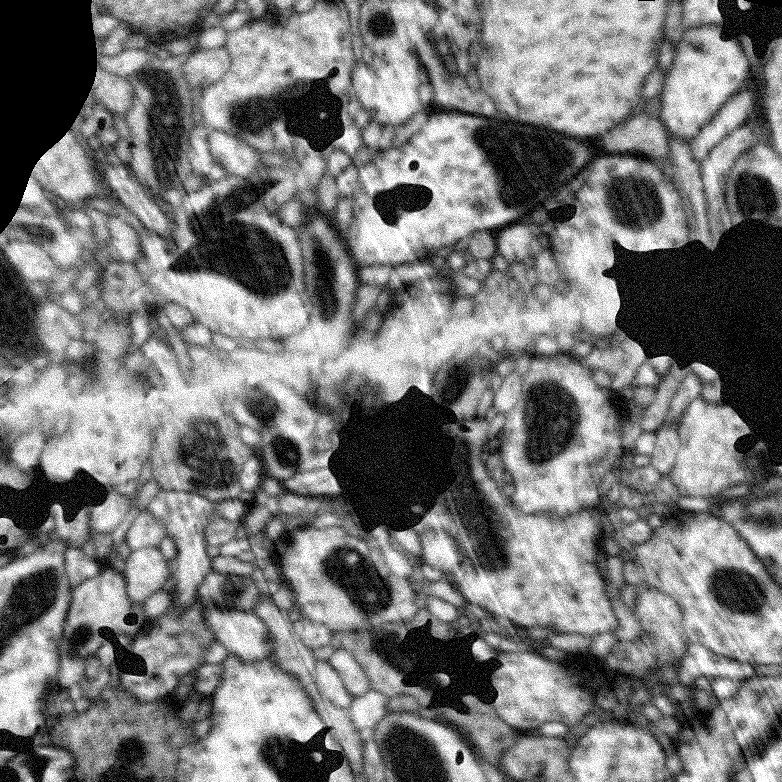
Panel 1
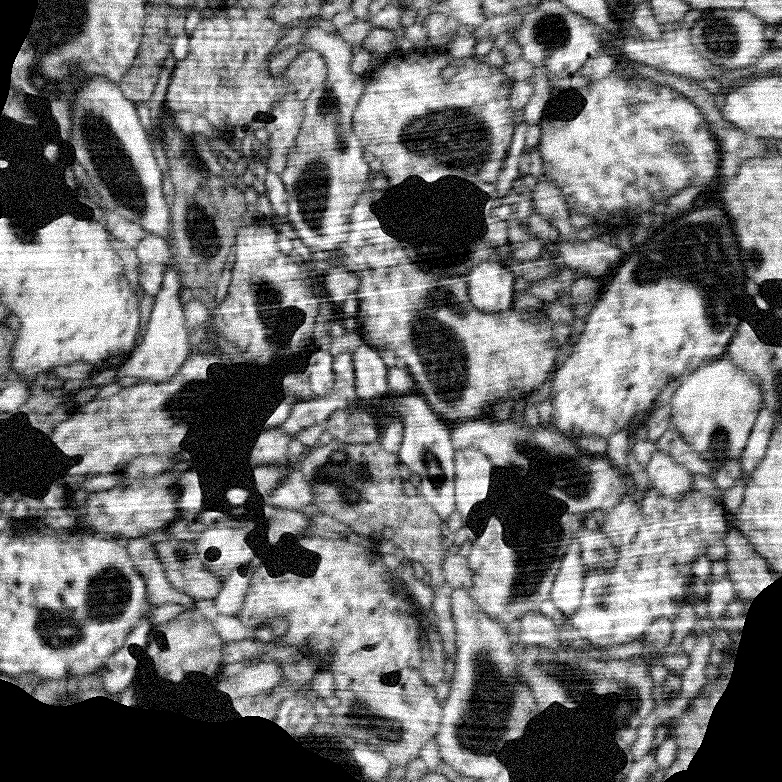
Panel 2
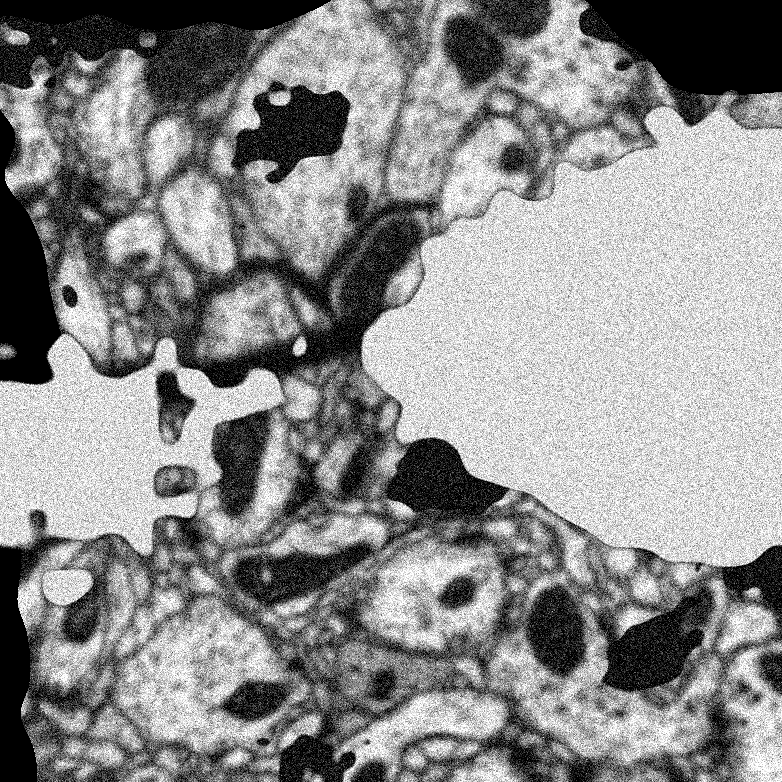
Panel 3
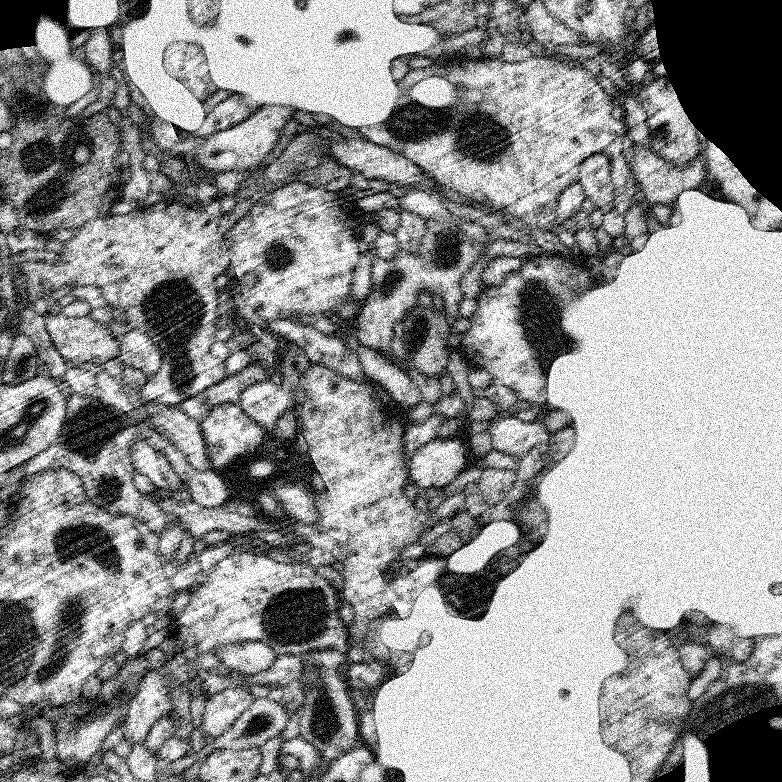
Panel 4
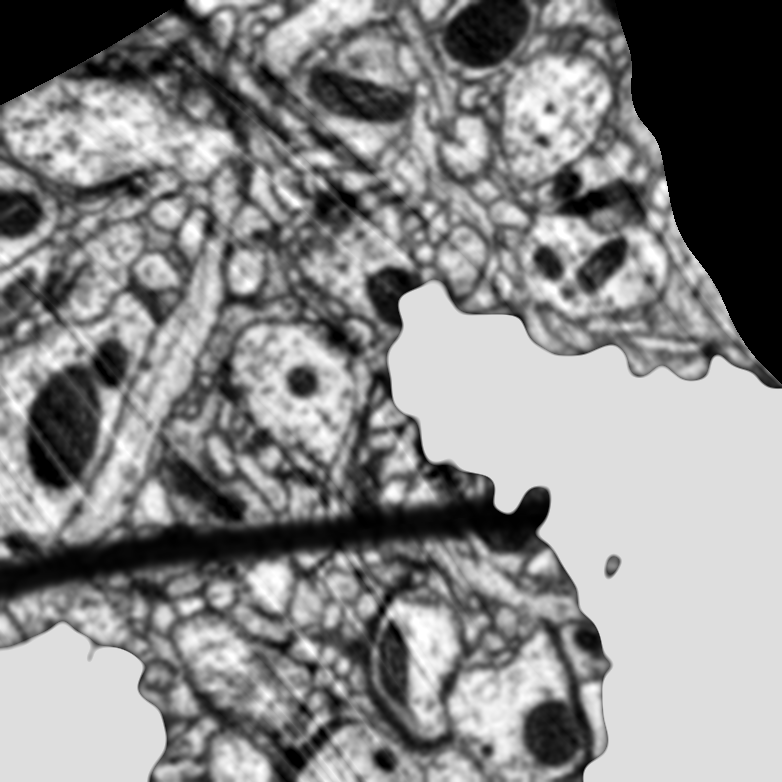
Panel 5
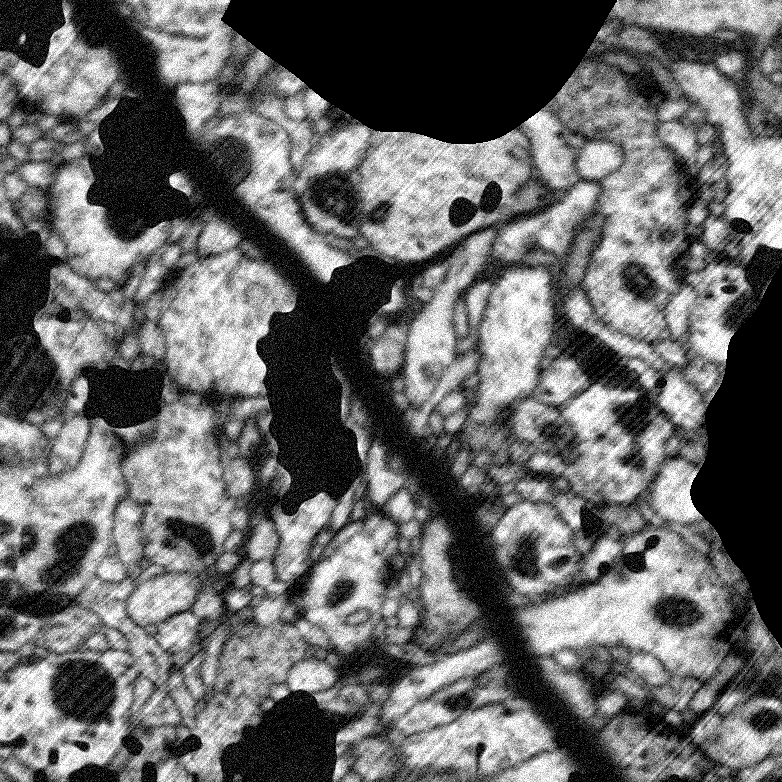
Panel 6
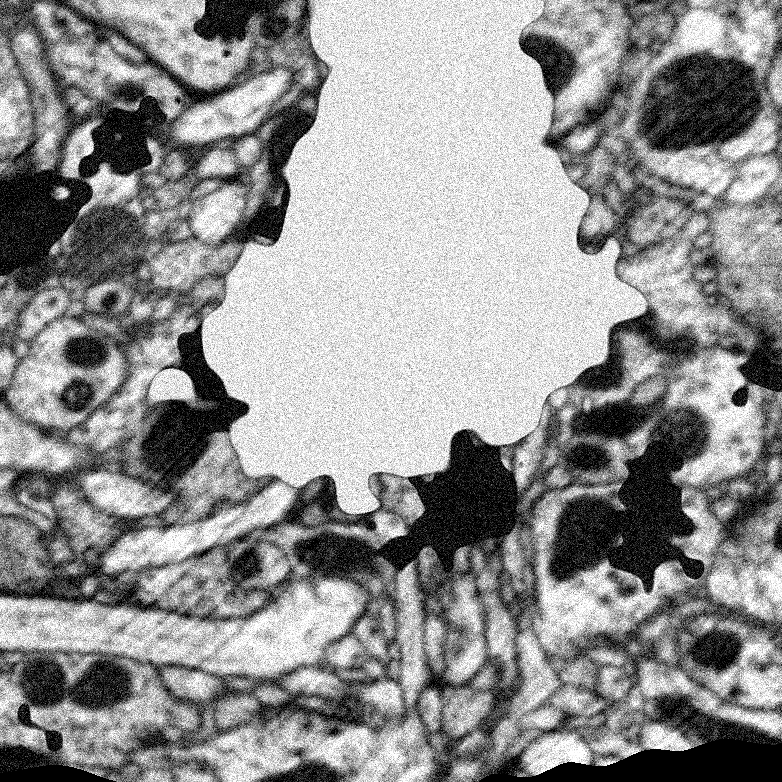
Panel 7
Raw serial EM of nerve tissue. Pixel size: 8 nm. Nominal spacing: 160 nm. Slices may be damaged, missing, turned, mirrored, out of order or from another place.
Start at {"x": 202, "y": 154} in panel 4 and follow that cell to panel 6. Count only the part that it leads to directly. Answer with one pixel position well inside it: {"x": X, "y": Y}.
{"x": 308, "y": 677}

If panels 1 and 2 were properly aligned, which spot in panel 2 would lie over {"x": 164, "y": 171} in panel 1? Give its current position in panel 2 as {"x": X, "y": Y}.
{"x": 524, "y": 665}

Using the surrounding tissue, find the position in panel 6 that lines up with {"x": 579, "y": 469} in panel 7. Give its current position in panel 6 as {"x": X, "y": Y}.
{"x": 88, "y": 638}

